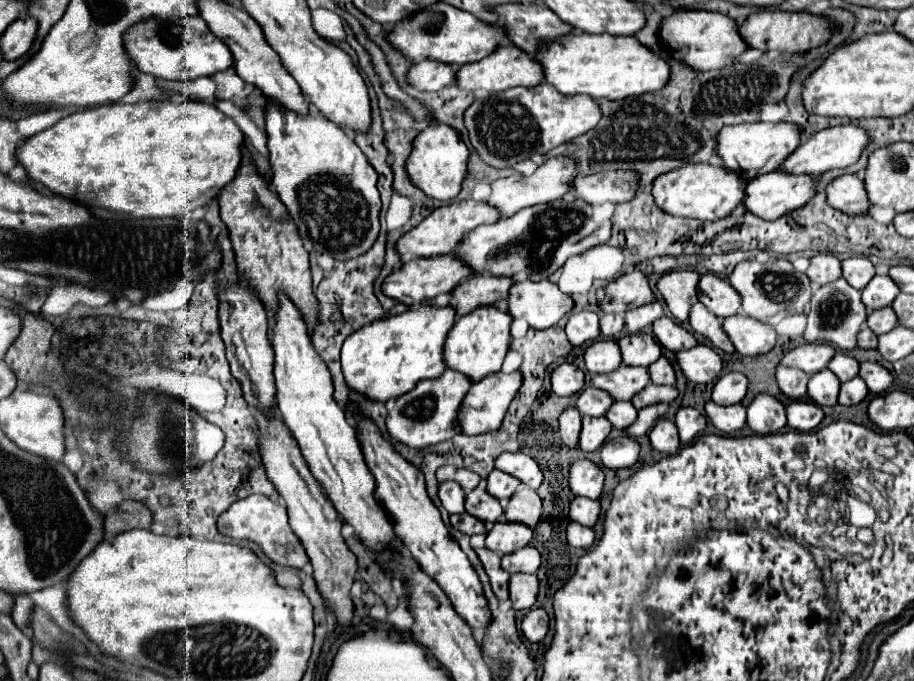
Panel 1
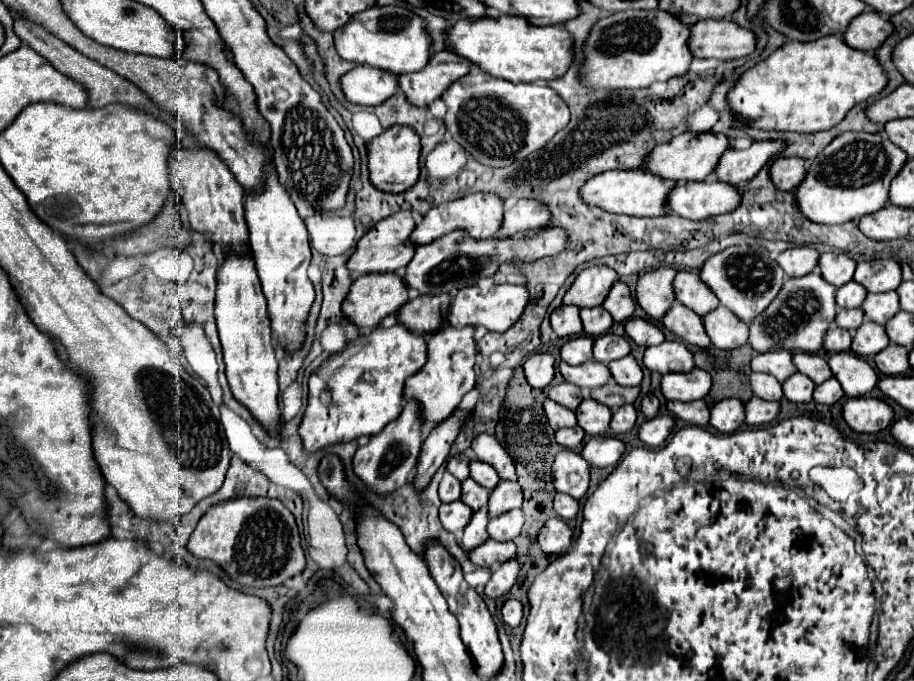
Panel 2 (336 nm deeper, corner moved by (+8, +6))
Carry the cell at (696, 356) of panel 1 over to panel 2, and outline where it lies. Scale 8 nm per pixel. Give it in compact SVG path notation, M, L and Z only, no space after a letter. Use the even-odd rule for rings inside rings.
M662 342L644 352L644 366L652 372L690 372L694 356L682 342Z

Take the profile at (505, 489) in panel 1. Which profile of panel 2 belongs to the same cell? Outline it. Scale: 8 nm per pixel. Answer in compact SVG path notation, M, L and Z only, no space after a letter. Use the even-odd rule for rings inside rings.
M480 460L470 462L470 478L488 490L492 490L500 482L500 476L496 476L496 470L490 464L484 464Z

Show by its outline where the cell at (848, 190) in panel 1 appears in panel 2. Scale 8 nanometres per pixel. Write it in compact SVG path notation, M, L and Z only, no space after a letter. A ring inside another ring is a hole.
M778 156L770 164L770 180L778 190L794 190L796 184L800 184L800 178L804 178L804 172L804 160L800 158Z

